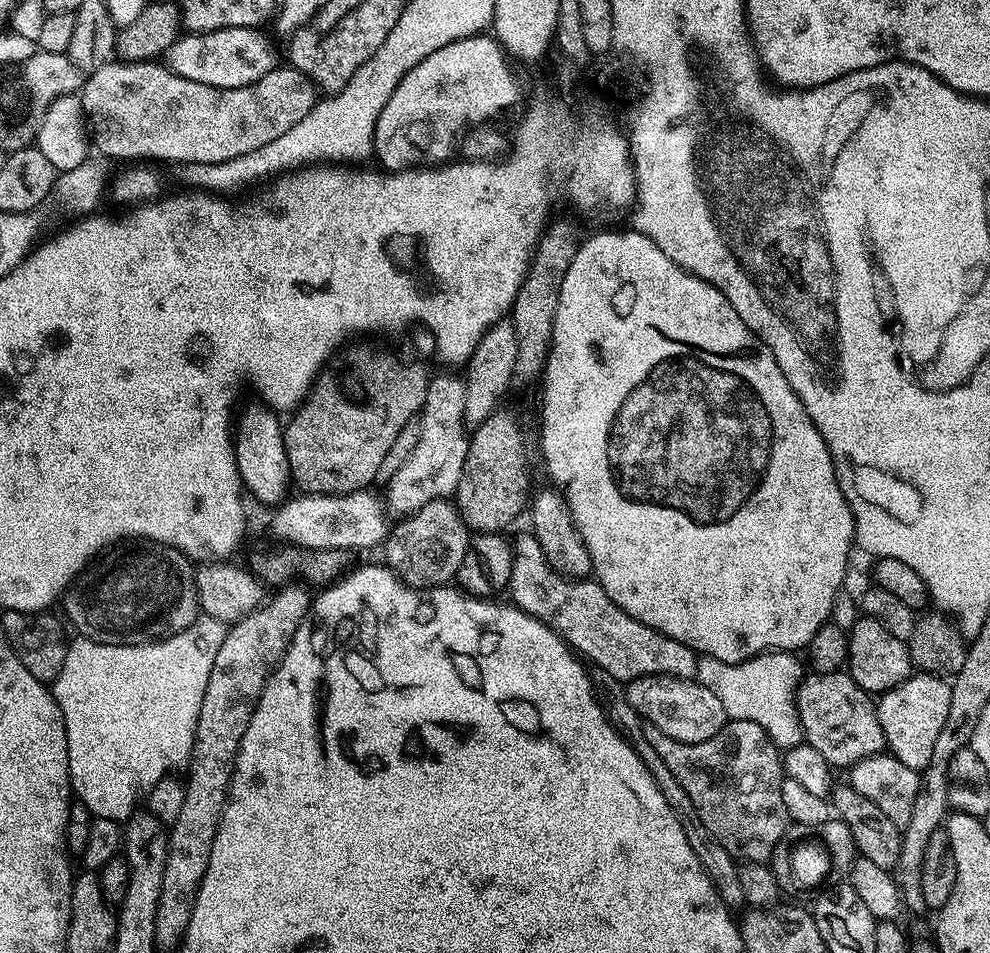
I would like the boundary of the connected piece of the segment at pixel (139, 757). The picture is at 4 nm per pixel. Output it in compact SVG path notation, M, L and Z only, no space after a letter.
M201 615L189 628L182 630L178 635L169 636L167 640L158 640L150 644L99 644L83 638L73 639L69 643L66 662L62 662L62 670L51 685L50 691L56 697L56 705L60 707L60 713L66 726L68 769L75 799L86 805L93 817L117 822L127 821L137 811L136 803L139 800L141 803L142 794L151 792L157 783L163 781L169 774L175 773L172 771L179 764L181 767L191 756L194 734L198 726L198 710L202 710L202 694L206 694L206 682L210 682L210 670L214 670L214 657L218 654L218 646L222 646L225 631L226 624L224 622Z

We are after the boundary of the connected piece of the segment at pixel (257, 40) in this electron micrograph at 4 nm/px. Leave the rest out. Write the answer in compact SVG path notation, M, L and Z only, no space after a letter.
M223 28L213 32L181 35L165 50L162 64L191 82L220 88L250 86L277 67L278 60L270 45L256 28Z

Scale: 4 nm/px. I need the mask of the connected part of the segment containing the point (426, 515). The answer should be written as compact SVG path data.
M437 498L426 502L416 512L402 519L401 524L391 525L382 550L387 567L412 588L427 590L455 581L458 566L466 558L470 529L460 516L455 503L448 498Z

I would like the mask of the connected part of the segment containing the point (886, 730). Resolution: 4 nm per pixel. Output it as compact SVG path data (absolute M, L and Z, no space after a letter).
M920 672L909 676L906 682L894 686L879 697L876 713L882 726L884 743L887 751L898 758L898 762L906 762L906 766L917 770L923 770L926 762L930 762L930 754L934 754L934 741L938 739L942 726L946 726L946 714L950 714L951 693L952 685L945 677Z

